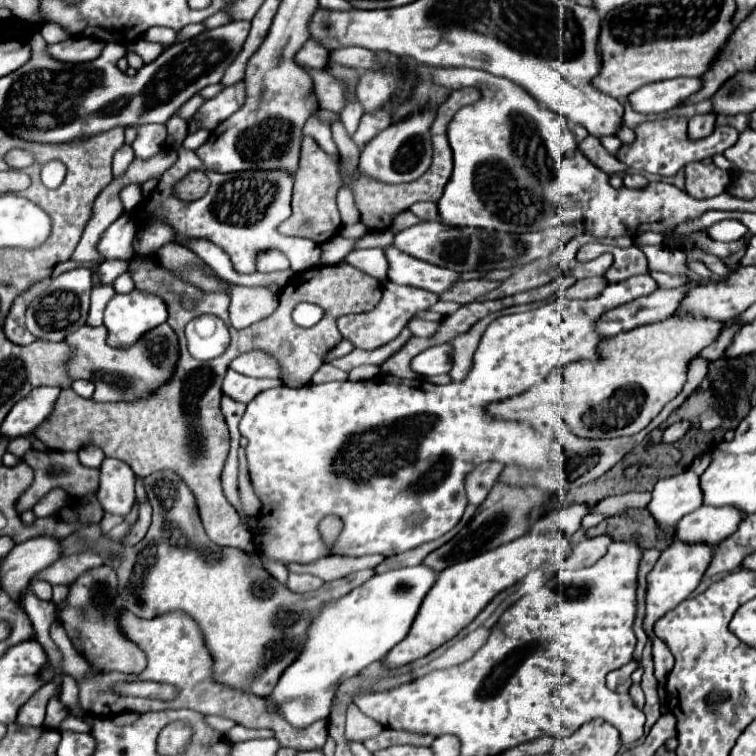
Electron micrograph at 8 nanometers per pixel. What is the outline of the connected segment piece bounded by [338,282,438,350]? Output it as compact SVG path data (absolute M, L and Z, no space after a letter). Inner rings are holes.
M386 282L384 284L384 300L380 300L380 306L376 306L372 312L348 314L348 316L338 318L338 330L342 332L342 338L346 338L354 344L354 348L376 350L376 348L388 344L390 340L394 340L416 312L428 310L436 302L438 302L438 294L434 294L434 292Z

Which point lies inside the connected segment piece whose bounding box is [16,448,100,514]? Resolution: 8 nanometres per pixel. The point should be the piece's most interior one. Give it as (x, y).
(65, 470)

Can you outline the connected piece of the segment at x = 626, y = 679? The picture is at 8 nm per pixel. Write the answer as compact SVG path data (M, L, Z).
M630 662L618 670L612 670L606 678L606 686L612 690L612 692L618 692L618 694L624 694L628 692L630 688L630 674L632 670L636 670L636 662Z

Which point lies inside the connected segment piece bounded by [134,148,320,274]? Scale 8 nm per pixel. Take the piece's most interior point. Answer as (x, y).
(240, 212)

